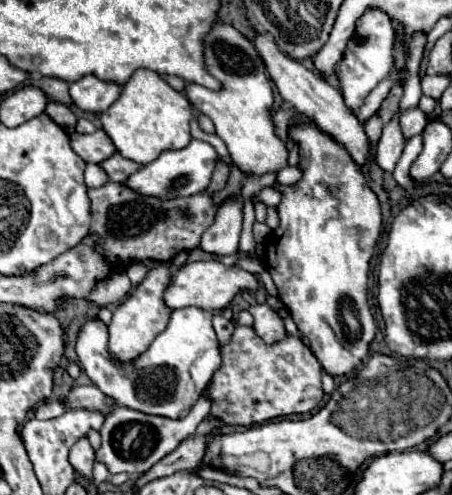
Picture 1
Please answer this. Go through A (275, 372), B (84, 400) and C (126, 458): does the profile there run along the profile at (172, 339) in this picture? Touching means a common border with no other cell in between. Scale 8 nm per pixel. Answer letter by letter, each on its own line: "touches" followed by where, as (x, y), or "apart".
A: touches (215, 371)
B: touches (105, 393)
C: touches (158, 414)

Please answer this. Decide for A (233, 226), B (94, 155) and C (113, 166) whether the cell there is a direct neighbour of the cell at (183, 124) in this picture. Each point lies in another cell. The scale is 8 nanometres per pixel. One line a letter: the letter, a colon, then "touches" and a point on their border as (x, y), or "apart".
A: apart
B: touches (109, 137)
C: touches (128, 158)

